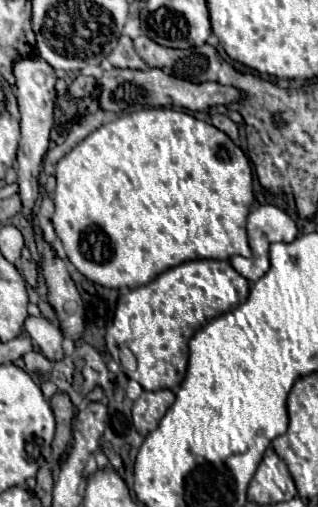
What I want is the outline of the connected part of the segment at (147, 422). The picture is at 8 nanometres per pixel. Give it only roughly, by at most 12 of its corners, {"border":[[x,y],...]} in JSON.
{"border":[[171,390],[143,392],[133,404],[133,424],[145,436],[173,402]]}

